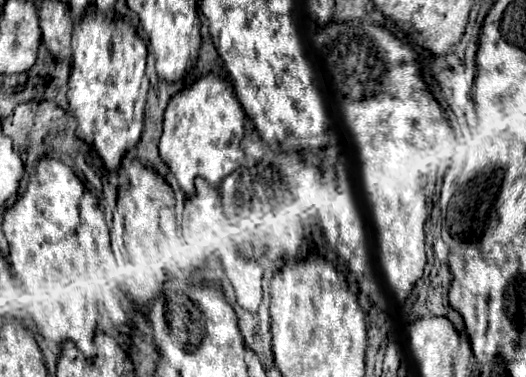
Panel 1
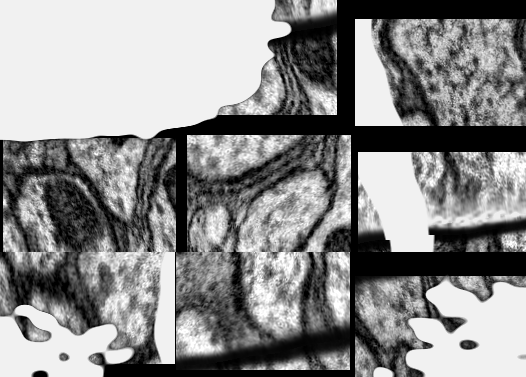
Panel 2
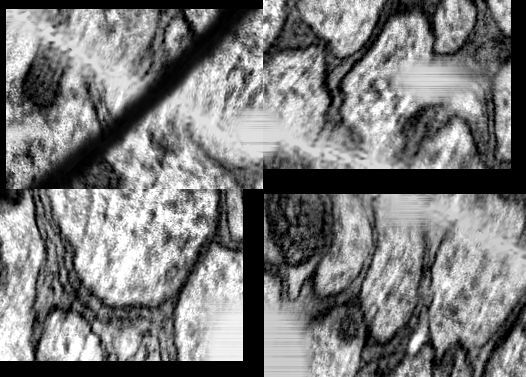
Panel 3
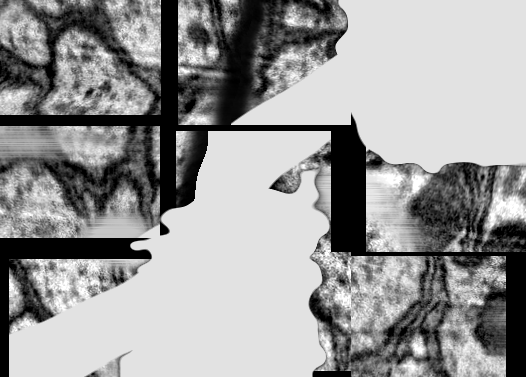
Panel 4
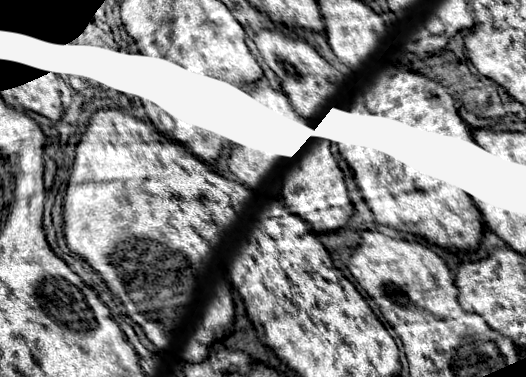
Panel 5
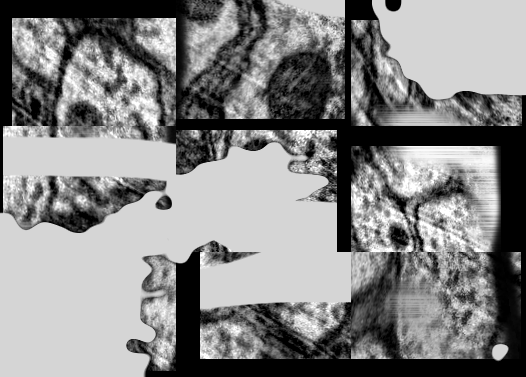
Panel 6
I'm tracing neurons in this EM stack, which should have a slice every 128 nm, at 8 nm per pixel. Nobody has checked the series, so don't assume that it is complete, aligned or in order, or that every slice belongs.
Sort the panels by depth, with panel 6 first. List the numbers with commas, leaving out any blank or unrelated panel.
6, 5, 4, 3, 2, 1

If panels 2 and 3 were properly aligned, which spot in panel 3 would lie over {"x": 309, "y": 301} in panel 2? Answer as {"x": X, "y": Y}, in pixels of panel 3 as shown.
{"x": 345, "y": 106}

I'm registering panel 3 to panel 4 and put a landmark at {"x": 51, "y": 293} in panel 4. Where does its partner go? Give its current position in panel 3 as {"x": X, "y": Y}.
{"x": 498, "y": 313}

